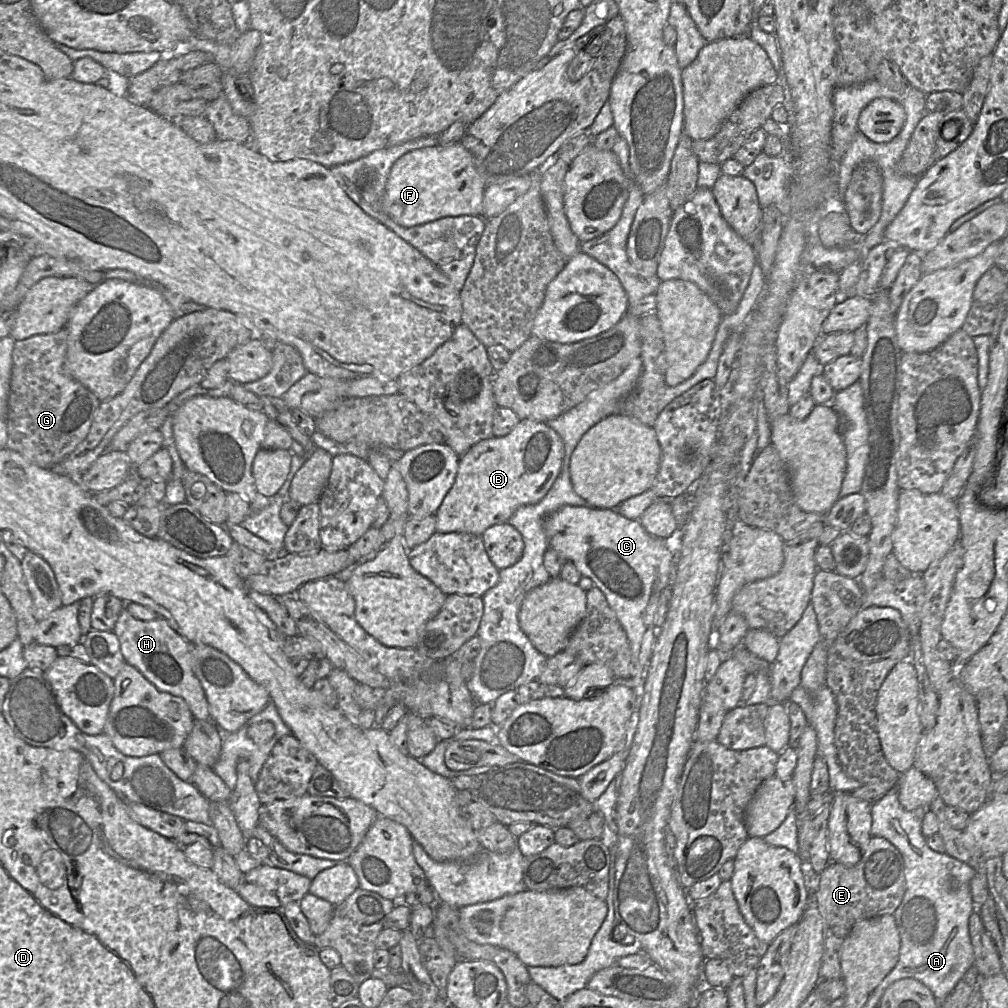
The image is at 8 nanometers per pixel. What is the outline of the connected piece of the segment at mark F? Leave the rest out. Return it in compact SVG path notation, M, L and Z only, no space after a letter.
M460 143L412 150L392 166L382 209L404 227L422 225L447 216L482 215L486 185L472 154Z

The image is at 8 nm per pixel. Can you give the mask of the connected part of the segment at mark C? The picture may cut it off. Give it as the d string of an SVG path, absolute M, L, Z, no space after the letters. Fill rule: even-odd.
M565 505L565 506L561 507L561 508L559 508L558 510L554 511L553 513L549 514L546 517L546 519L544 520L543 526L544 526L544 531L546 533L547 539L548 539L549 549L553 549L556 552L558 552L566 561L572 562L575 565L575 567L577 568L577 570L581 573L581 575L589 577L593 581L594 585L596 587L598 587L603 592L603 594L605 595L606 600L607 600L609 606L615 612L616 617L617 617L620 625L622 626L623 630L626 633L627 639L628 639L629 644L630 644L630 650L631 650L631 664L632 664L631 665L631 673L632 673L631 679L630 679L629 682L618 682L618 683L626 683L626 684L629 684L629 685L633 686L635 689L640 689L642 684L643 684L643 682L644 682L645 674L647 672L648 665L649 665L649 662L650 662L650 658L651 658L652 653L653 653L653 647L654 647L654 644L655 644L658 632L659 632L659 628L654 623L654 616L655 616L657 607L659 605L659 600L660 600L661 594L662 594L662 592L664 590L670 590L671 585L672 585L672 583L674 582L674 579L675 579L675 565L677 563L677 559L678 559L678 557L680 555L680 551L681 551L681 540L680 540L681 539L681 529L677 527L677 529L673 532L672 536L669 537L669 538L657 538L657 537L654 537L654 536L650 535L644 529L643 525L640 523L639 520L627 519L627 518L623 517L622 515L620 515L619 513L617 513L617 510L615 510L615 509L597 509L597 508L588 508L588 507L570 506L570 505Z

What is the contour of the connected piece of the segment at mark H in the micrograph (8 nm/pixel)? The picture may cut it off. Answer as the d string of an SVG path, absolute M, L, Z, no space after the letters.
M124 607L115 623L113 633L118 638L126 663L134 666L159 691L181 697L189 707L194 719L210 721L209 705L199 679L193 672L190 660L191 644L175 632L163 618L142 621L133 617Z

